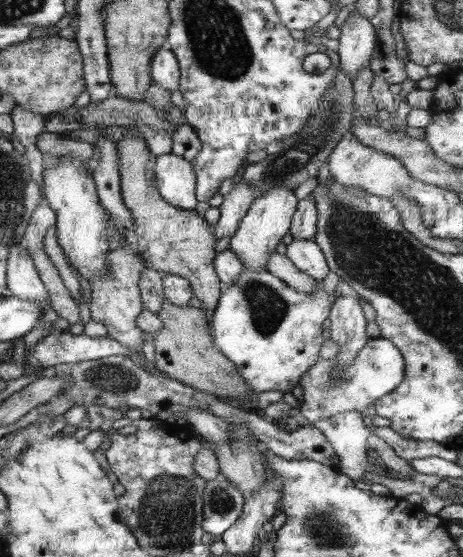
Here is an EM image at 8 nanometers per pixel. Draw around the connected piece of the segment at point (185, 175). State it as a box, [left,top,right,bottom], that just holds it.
[154,152,199,211]

